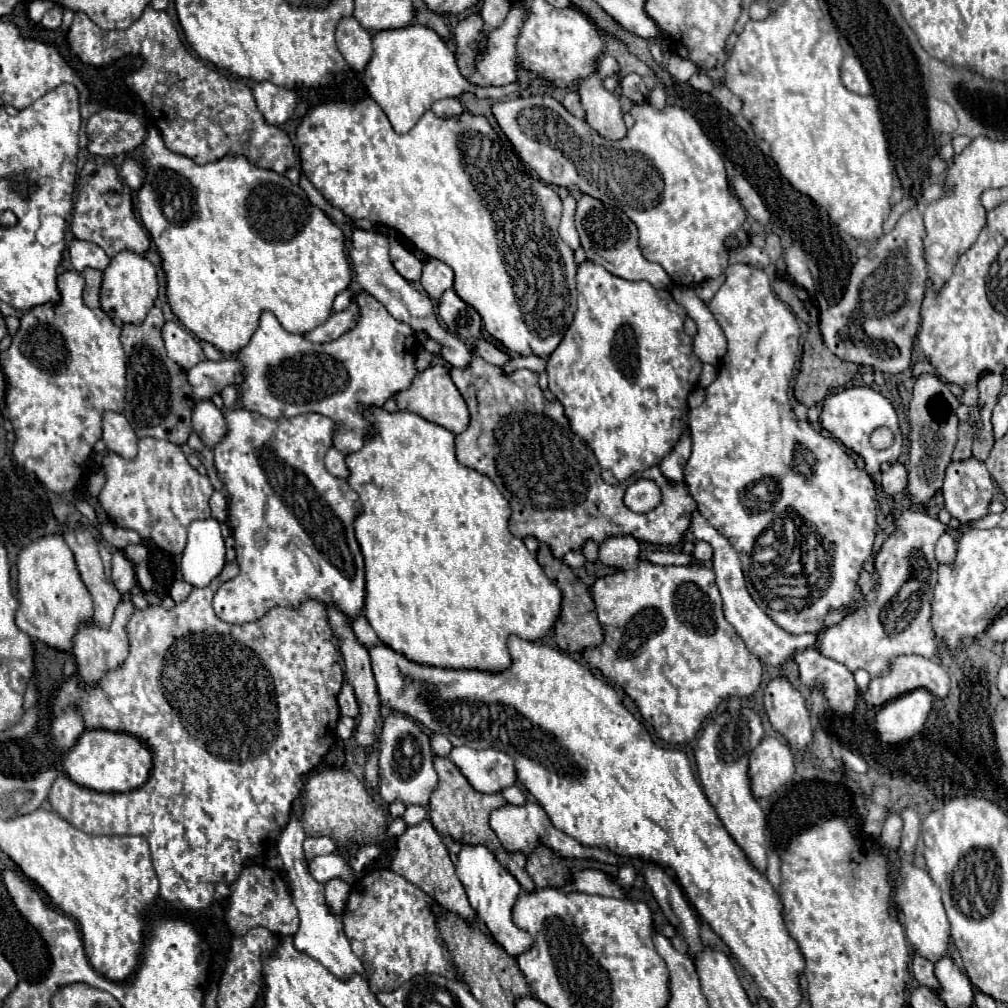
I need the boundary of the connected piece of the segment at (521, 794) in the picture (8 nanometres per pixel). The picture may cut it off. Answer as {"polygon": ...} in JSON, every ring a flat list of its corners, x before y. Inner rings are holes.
{"polygon":[[513,785,513,787,507,787,501,791,503,797,511,803,511,805,523,805,527,801,527,793,523,791,523,787,519,785]]}

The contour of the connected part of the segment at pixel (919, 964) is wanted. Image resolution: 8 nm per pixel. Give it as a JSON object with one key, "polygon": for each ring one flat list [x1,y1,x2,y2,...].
{"polygon":[[913,951,911,971,913,971,915,981,919,981,921,985,927,985,933,991,937,991,937,981,935,981,935,975,933,975,933,963,929,959,921,957,917,951]]}

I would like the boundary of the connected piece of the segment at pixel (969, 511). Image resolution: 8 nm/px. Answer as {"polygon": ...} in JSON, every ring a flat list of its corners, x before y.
{"polygon":[[969,457,965,461,951,461,945,471,945,481,943,481,943,497,945,497,945,507,951,513,951,517,959,519,961,525,969,523,971,519,985,517,989,511,993,495,993,479,991,473,985,467,985,461]]}

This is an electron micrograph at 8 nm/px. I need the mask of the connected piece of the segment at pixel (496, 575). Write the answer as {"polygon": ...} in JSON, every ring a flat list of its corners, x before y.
{"polygon":[[377,405,365,407,363,417,371,423,375,433,371,433,365,439,365,443,359,451,349,453,345,457,345,463,349,469,347,483,359,495,359,503,361,503,361,513,355,517,353,527,355,527,355,535,357,535,361,553,365,557,365,609,363,609,363,613,365,613,369,625,373,627,373,631,379,635,379,639,385,645,391,645,391,649,403,653,405,657,411,657,411,661,419,661,423,665,439,665,439,667,449,667,449,669,491,669,491,671,507,669,507,665,511,663,511,657,507,651,507,637,517,635,527,641,535,641,535,639,543,637,551,629,555,617,559,615,561,591,549,581,543,567,537,563,535,555,527,551,525,543,511,535,511,531,507,527,511,507,509,507,507,499,499,493,495,483,487,475,483,475,475,469,469,469,457,461,455,435,451,431,419,417,417,413,411,413,411,411,389,413]]}

